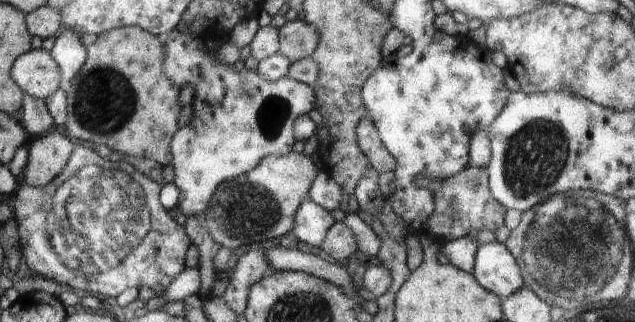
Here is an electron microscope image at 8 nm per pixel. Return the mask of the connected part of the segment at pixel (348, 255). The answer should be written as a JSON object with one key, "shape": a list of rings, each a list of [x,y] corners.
{"shape":[[[335,222],[327,231],[321,249],[338,262],[341,259],[351,259],[358,255],[357,240],[351,228],[345,223]]]}

